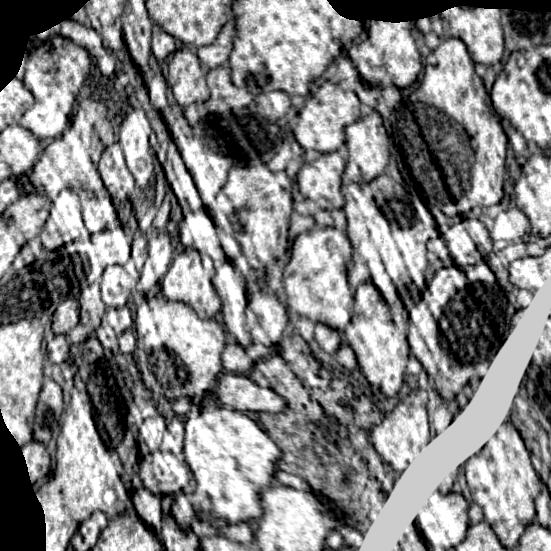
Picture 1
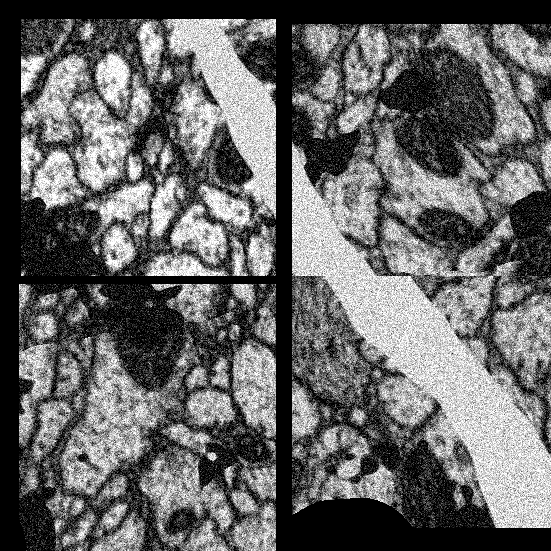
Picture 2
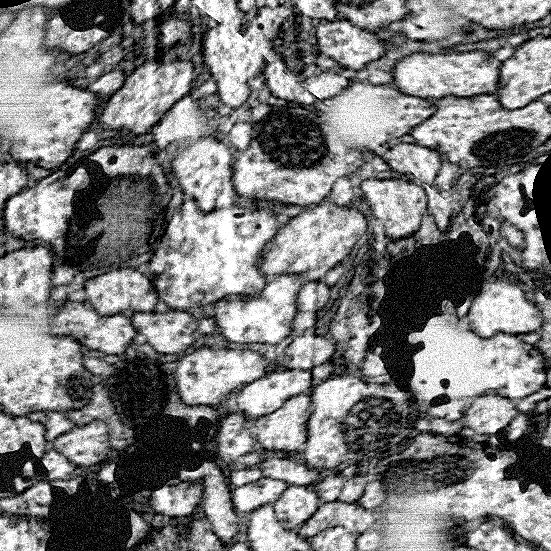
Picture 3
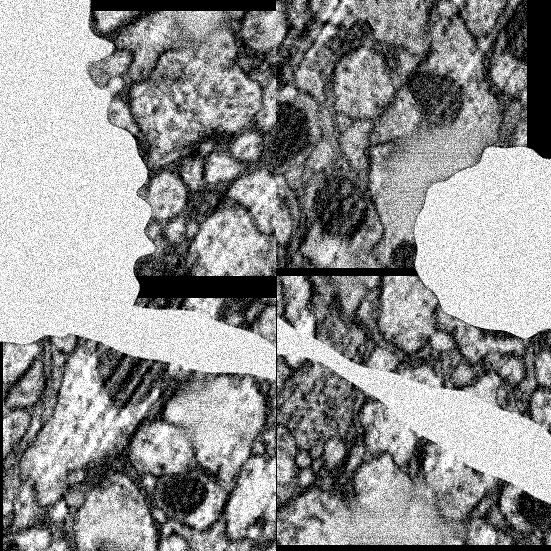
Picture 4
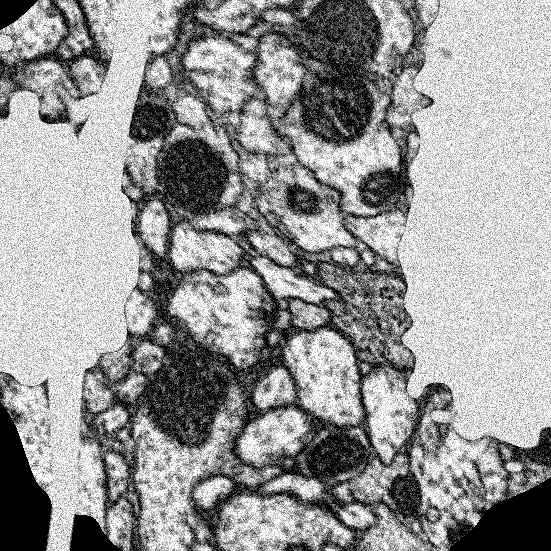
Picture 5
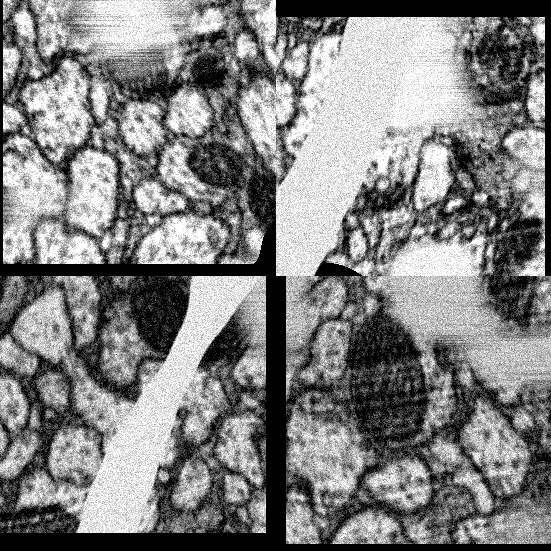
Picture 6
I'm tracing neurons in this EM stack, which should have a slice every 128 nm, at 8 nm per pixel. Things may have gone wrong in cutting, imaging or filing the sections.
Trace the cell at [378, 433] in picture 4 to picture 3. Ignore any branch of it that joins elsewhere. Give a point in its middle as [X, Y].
[401, 206]

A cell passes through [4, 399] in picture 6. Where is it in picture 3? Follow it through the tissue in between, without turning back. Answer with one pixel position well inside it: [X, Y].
[247, 497]

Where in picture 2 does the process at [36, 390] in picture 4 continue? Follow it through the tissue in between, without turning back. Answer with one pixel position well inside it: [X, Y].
[70, 377]

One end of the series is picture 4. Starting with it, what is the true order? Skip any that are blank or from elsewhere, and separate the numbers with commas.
4, 5, 2, 1, 3, 6

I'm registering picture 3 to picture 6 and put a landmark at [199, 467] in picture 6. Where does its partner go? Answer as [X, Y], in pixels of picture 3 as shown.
[294, 352]

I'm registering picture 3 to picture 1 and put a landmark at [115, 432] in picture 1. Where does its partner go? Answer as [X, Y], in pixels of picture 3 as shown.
[446, 462]

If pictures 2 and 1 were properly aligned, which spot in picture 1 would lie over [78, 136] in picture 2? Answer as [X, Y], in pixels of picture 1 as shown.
[99, 175]

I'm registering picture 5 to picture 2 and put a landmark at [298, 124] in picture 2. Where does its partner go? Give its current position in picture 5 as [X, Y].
[200, 164]

